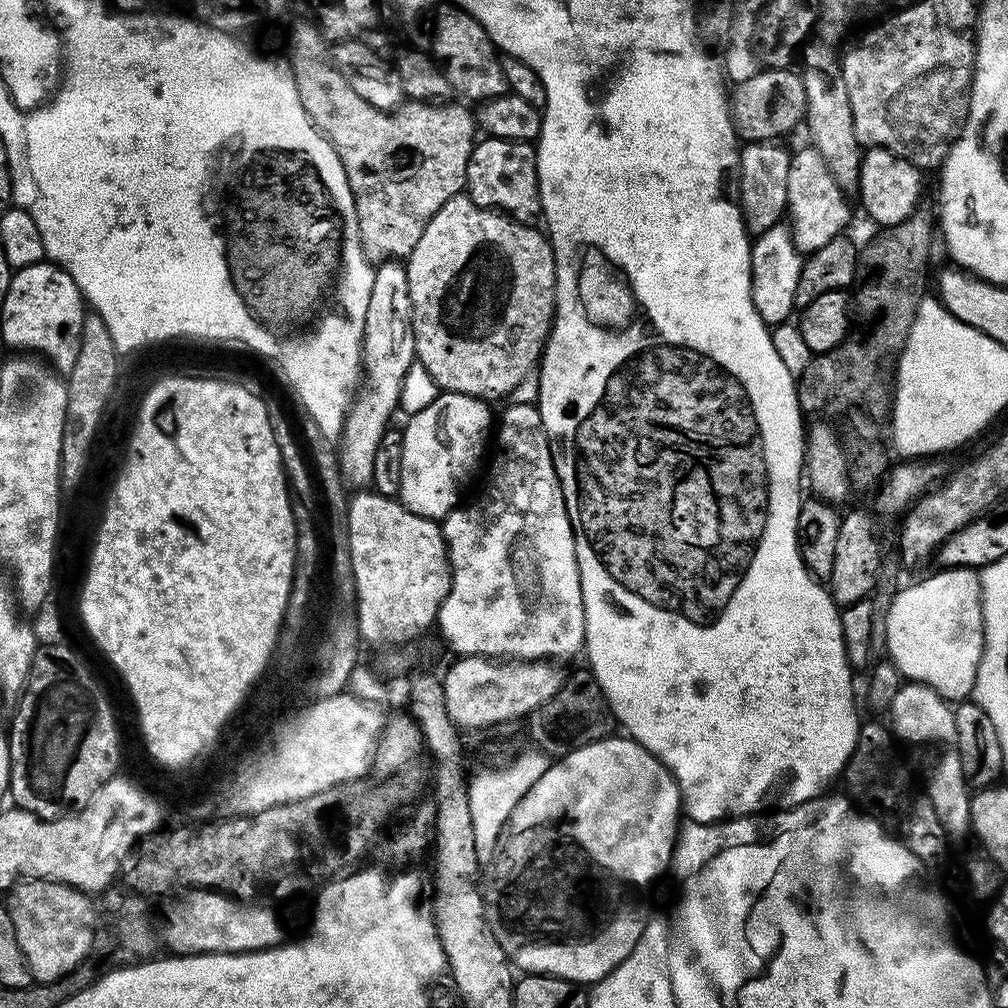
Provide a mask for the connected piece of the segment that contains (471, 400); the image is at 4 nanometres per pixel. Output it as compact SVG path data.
M441 391L433 398L433 401L428 406L407 417L406 421L408 421L408 425L404 428L404 445L400 448L400 493L398 493L398 499L401 504L404 504L405 507L409 508L416 515L431 518L447 515L457 505L457 502L461 499L461 497L459 498L460 487L463 486L464 479L475 470L476 463L479 462L480 455L484 452L484 443L487 440L489 443L490 440L490 429L494 424L494 412L492 416L492 412L488 408L491 408L489 401L481 400L478 396L467 396L466 394L458 394L457 392Z

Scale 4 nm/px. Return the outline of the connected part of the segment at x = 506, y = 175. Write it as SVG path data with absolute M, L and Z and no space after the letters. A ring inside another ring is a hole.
M497 136L481 139L470 154L466 195L483 208L495 208L513 220L532 224L541 215L536 150L523 140L503 140Z

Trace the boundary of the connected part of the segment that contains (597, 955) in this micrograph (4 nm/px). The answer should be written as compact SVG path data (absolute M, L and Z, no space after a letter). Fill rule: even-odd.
M608 736L605 740L592 740L573 752L565 751L560 761L549 763L548 769L526 791L509 818L502 843L498 849L498 867L500 866L500 912L504 915L504 924L512 931L512 940L503 941L504 953L517 969L528 974L556 976L559 980L570 980L577 986L595 985L597 980L609 976L634 950L634 946L644 933L644 925L650 919L648 891L660 875L669 871L672 853L676 850L678 829L682 824L682 805L680 791L671 771L665 768L656 757L651 756L642 745L631 738Z

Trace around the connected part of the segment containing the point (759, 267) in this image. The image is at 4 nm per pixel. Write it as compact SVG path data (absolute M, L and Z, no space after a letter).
M781 222L770 226L770 230L752 240L750 254L752 302L765 324L769 326L780 324L791 314L792 308L794 312L797 307L798 278L803 265L802 253L797 250L796 243L792 240L792 229L787 223Z

